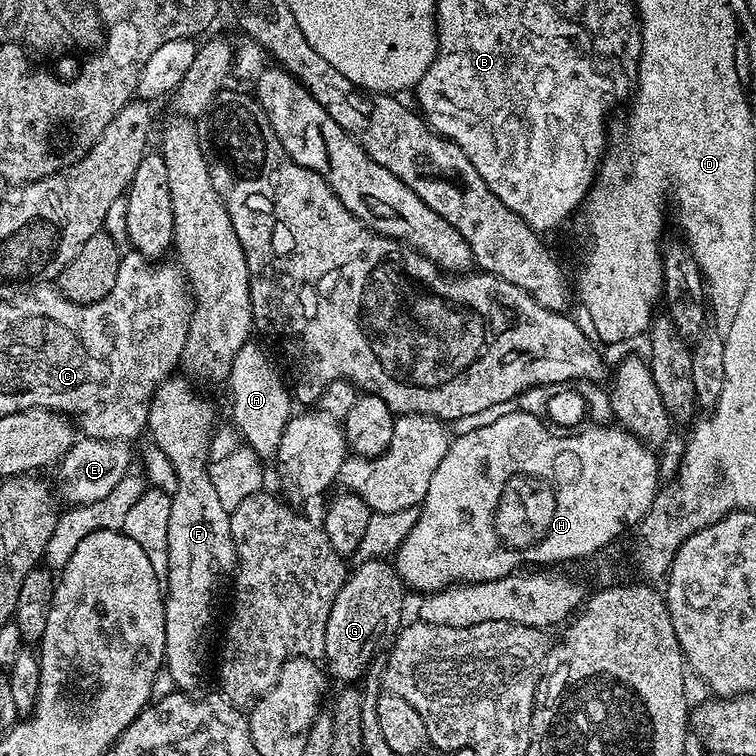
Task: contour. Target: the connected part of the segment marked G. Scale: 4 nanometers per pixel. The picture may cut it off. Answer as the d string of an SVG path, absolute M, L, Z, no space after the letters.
M372 559L372 560L365 560L361 561L358 564L358 568L355 570L355 568L349 573L349 576L347 580L345 580L343 584L342 590L338 592L338 594L335 596L334 604L331 607L330 610L330 616L327 618L327 624L326 624L326 639L325 639L325 645L324 645L324 654L323 654L323 661L327 670L327 673L332 677L332 675L340 680L339 683L342 684L352 684L356 681L359 681L360 679L363 679L365 672L367 671L369 665L371 662L375 659L376 653L375 650L379 646L382 638L386 638L389 636L389 638L395 637L400 629L403 627L404 621L402 621L402 616L404 614L404 592L406 593L403 580L401 580L400 576L397 574L395 567L385 559Z

